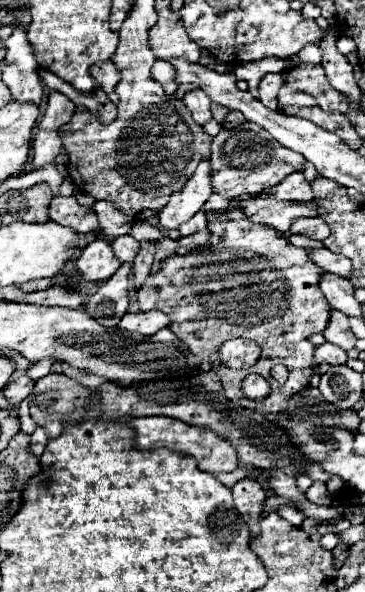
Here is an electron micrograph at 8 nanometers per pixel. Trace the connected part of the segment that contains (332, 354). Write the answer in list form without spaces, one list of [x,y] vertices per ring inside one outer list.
[[[322,344],[316,348],[314,352],[314,360],[312,360],[312,366],[316,368],[316,374],[320,374],[320,366],[322,364],[328,364],[328,366],[338,366],[338,364],[346,364],[348,356],[342,348],[334,346],[334,344]]]

